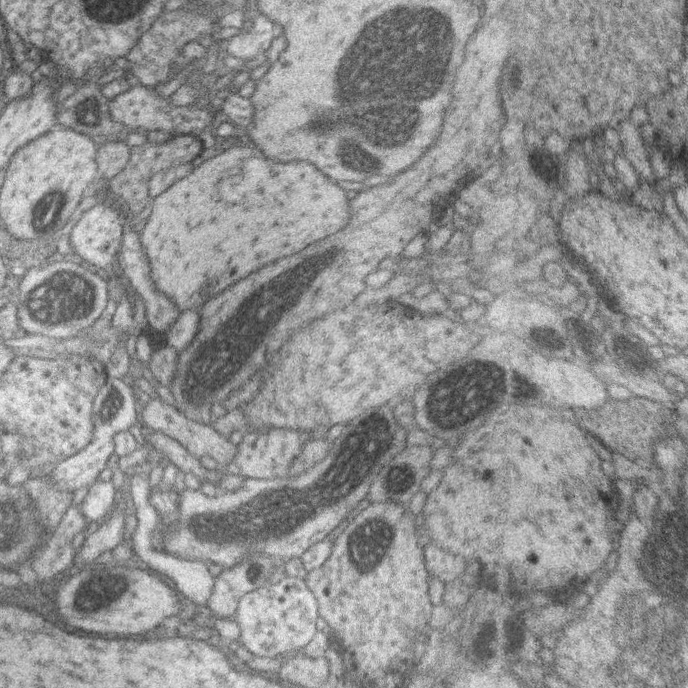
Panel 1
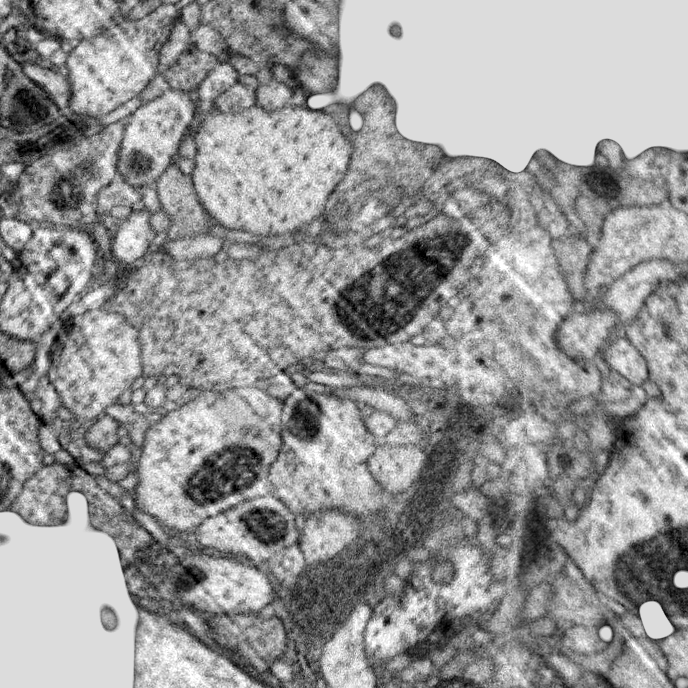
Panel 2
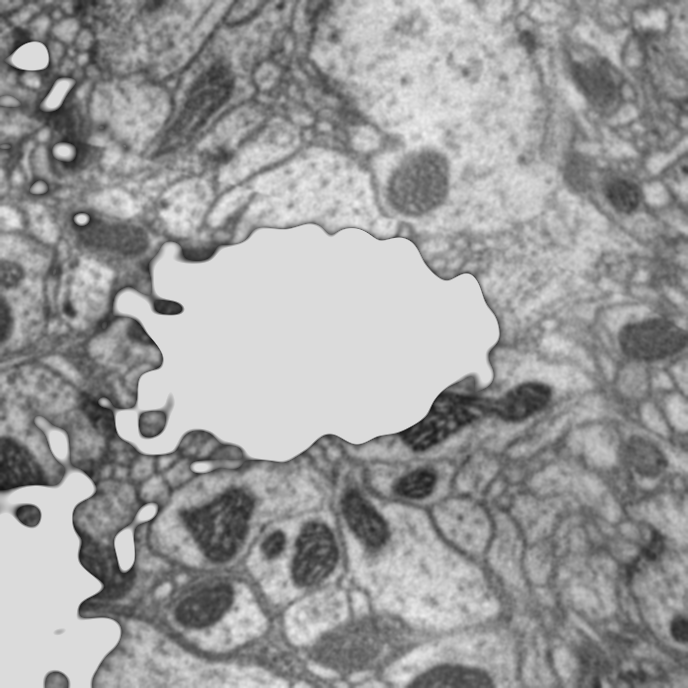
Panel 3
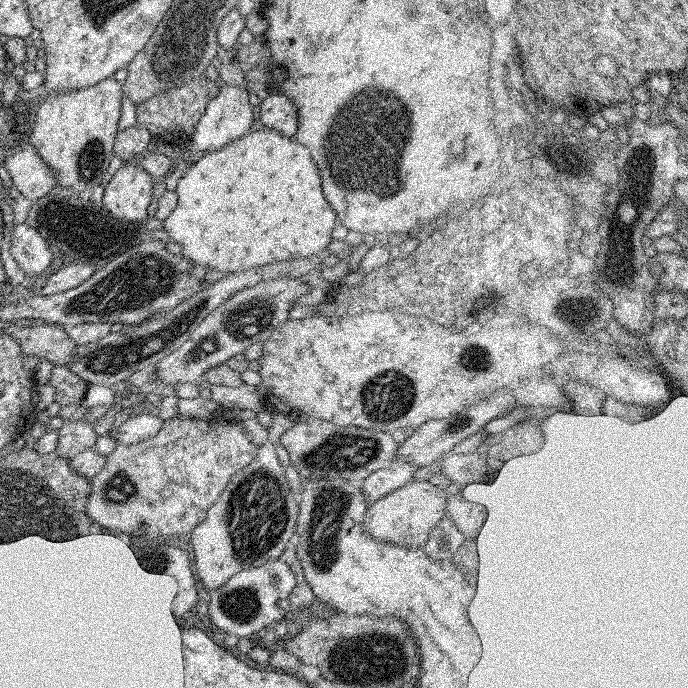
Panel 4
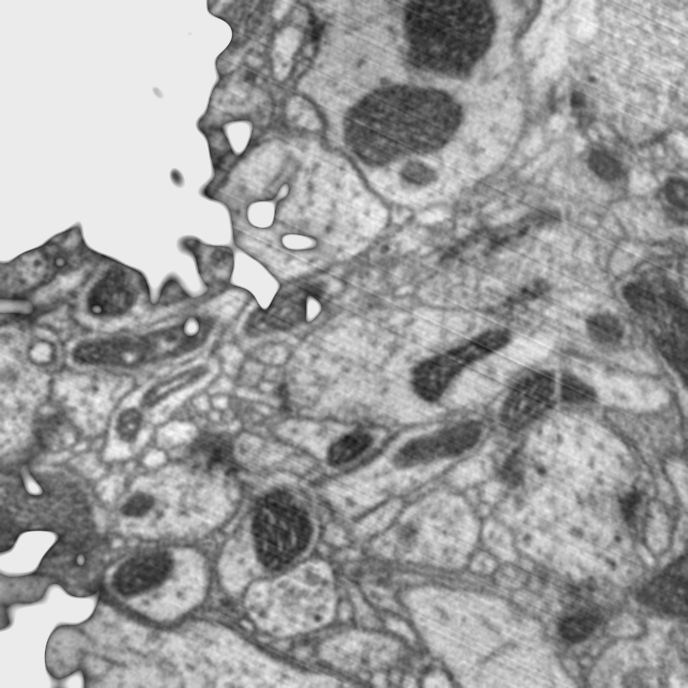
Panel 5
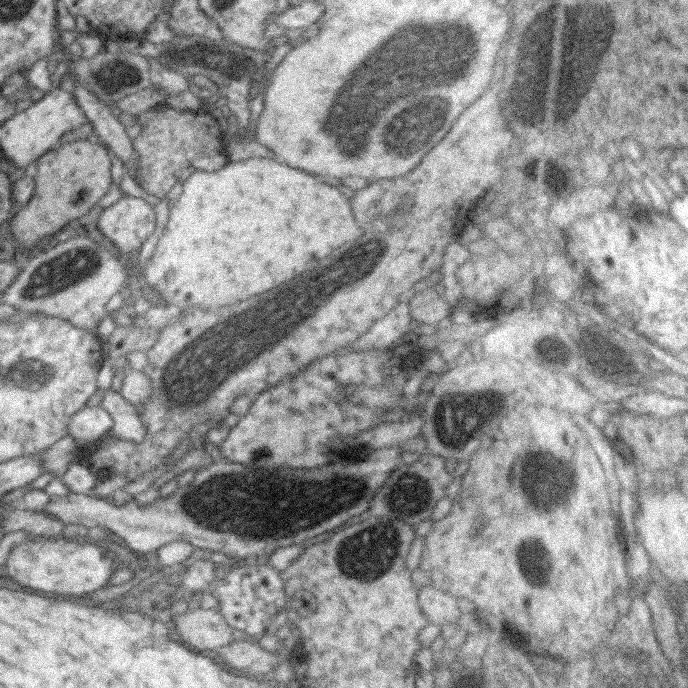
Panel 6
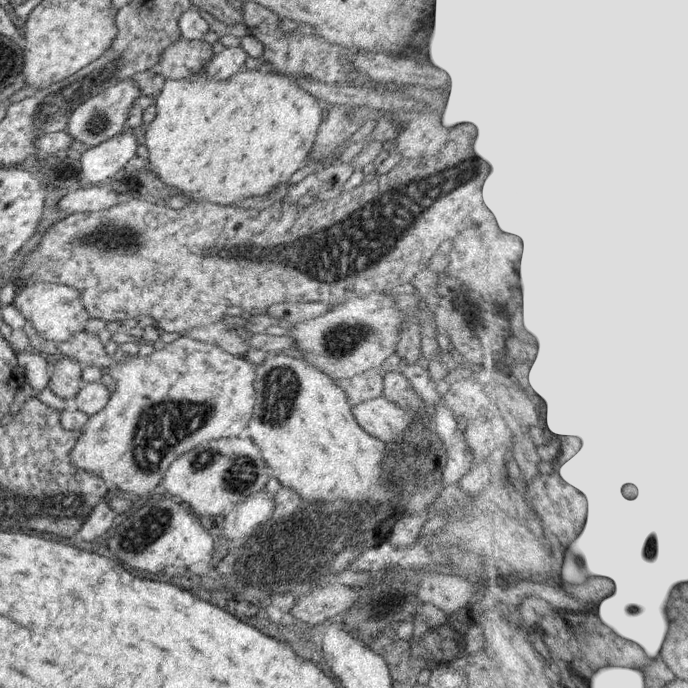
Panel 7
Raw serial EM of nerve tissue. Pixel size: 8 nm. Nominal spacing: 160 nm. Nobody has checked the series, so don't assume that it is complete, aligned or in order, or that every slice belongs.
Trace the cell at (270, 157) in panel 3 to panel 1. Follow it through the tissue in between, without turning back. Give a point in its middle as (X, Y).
(254, 41)

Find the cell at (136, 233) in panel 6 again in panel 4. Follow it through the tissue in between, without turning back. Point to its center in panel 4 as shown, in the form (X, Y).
(127, 196)

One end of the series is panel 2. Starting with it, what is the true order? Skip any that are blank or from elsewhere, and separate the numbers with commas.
2, 7, 3, 4, 5, 1, 6

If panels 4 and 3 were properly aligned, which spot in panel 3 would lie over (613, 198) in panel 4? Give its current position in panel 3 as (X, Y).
(650, 232)

